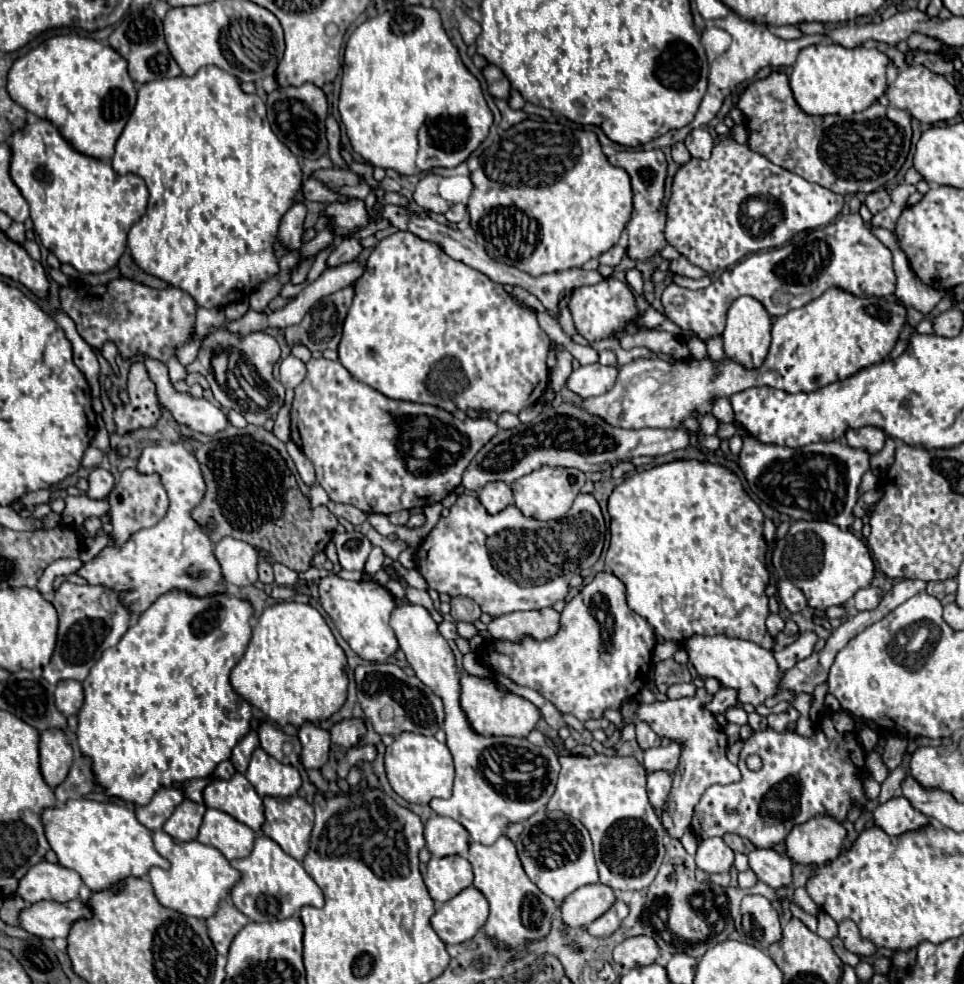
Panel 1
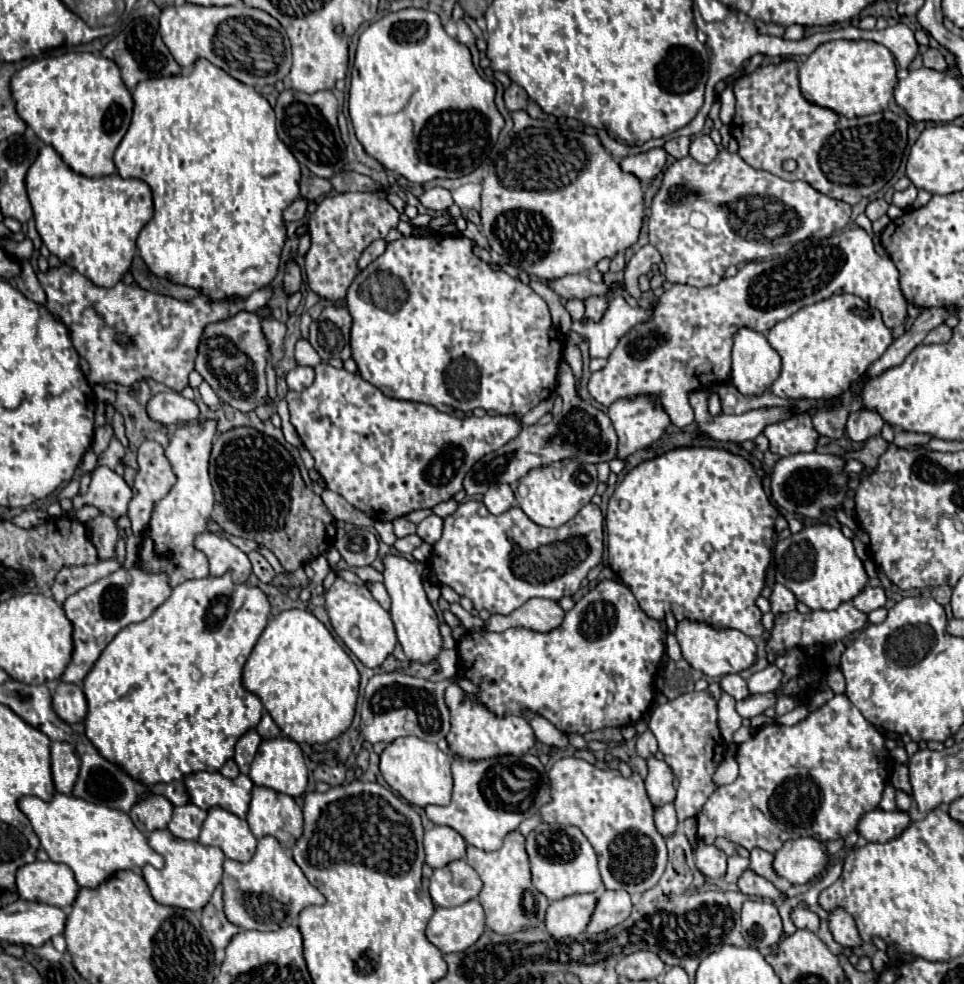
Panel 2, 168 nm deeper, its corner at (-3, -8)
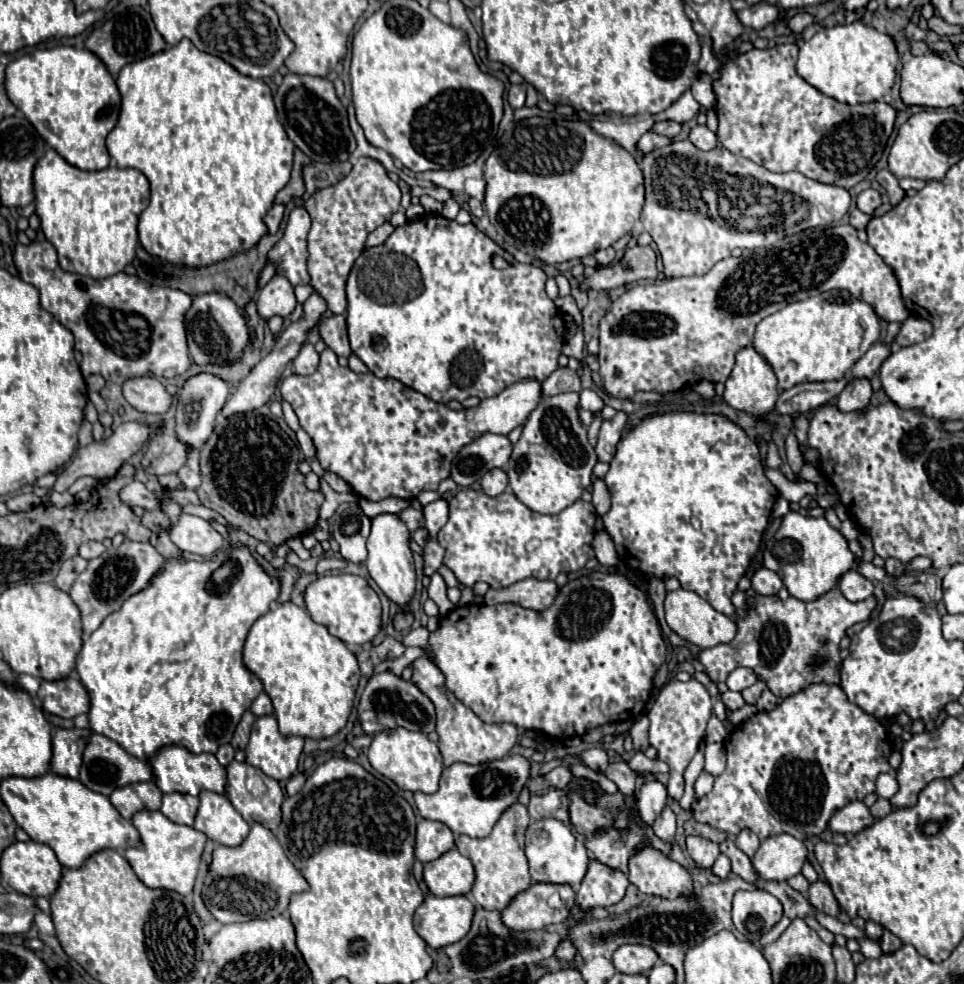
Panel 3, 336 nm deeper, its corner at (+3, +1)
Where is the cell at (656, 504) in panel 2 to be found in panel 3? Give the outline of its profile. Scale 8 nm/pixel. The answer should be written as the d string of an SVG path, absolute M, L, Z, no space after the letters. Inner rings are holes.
M666 413L666 415L654 415L648 417L646 421L642 421L638 427L634 427L626 437L620 439L618 443L618 453L616 457L610 461L610 471L604 477L608 491L612 495L612 507L610 511L602 517L604 521L604 529L608 531L608 535L614 541L616 553L618 557L636 573L640 575L648 575L648 577L658 577L658 579L668 579L668 577L676 577L680 581L680 585L688 591L698 593L702 599L706 599L716 611L724 613L726 617L734 617L736 615L736 607L732 605L732 595L738 589L738 581L744 577L744 573L750 567L750 561L754 559L754 555L758 553L760 547L760 539L762 539L762 531L768 525L768 517L770 517L770 509L778 497L776 487L764 477L762 471L762 463L760 463L760 451L758 445L754 441L750 441L746 437L746 433L734 425L732 421L728 421L726 417L720 415L696 415L696 413Z

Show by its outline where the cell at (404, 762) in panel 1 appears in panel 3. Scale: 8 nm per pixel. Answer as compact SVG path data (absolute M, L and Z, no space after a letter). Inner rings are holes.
M404 727L388 729L378 733L368 749L368 761L370 765L382 773L386 779L394 781L404 791L422 791L422 793L436 793L438 781L442 775L442 755L438 751L438 745L432 743L426 735L408 731Z

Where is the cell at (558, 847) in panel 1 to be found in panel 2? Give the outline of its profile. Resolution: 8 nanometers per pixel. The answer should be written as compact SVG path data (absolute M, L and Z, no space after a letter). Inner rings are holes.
M542 822L536 830L532 830L526 836L526 850L532 866L532 884L548 900L560 900L572 894L596 892L602 886L602 878L596 864L596 852L586 840L586 836L574 826Z

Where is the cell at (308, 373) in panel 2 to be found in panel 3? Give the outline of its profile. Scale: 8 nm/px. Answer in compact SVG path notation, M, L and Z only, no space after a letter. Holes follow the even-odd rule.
M304 343L298 357L292 361L292 365L294 365L296 375L310 375L318 367L318 353L314 351L310 343Z

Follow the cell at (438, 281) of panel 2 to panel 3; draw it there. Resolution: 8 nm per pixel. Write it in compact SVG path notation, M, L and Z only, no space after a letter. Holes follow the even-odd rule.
M426 215L396 227L378 251L386 265L372 265L370 249L364 253L364 265L356 267L354 263L346 283L350 347L376 377L392 377L436 403L448 403L452 399L494 397L512 383L524 379L544 381L558 369L566 325L544 291L546 273L536 265L514 261L510 253L508 261L514 265L496 269L492 257L504 255L504 249L480 233L476 225L458 225L442 215Z

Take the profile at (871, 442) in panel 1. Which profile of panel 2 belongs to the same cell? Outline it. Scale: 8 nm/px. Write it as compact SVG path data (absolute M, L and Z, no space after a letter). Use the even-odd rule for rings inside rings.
M860 408L860 410L854 410L850 412L848 416L848 422L846 422L846 434L850 436L852 442L866 442L870 436L876 436L880 434L884 426L884 420L878 412L874 410L866 410L866 408Z

